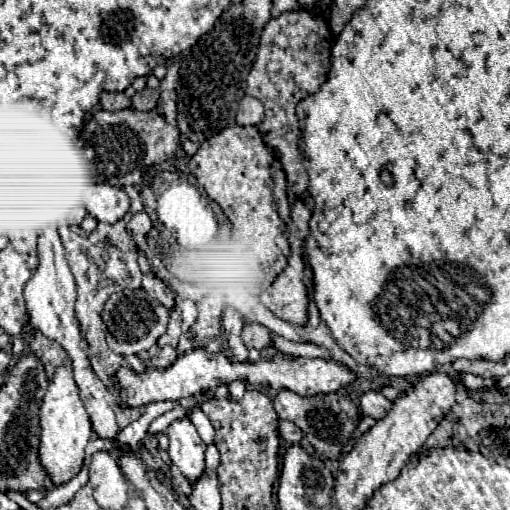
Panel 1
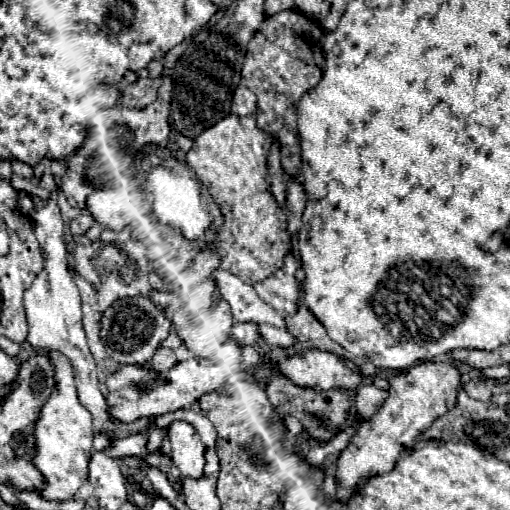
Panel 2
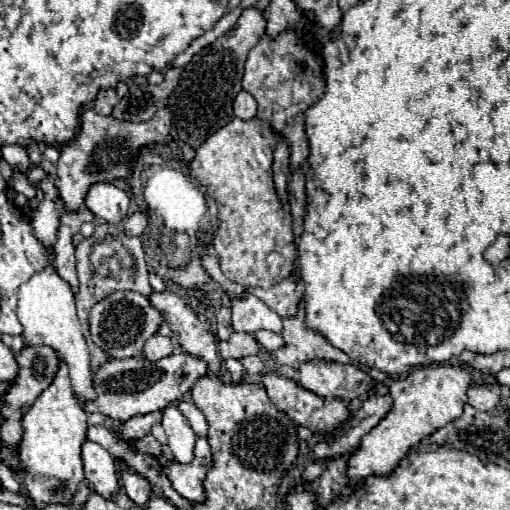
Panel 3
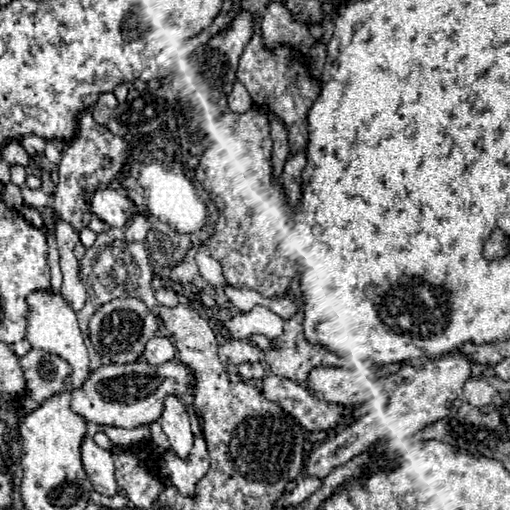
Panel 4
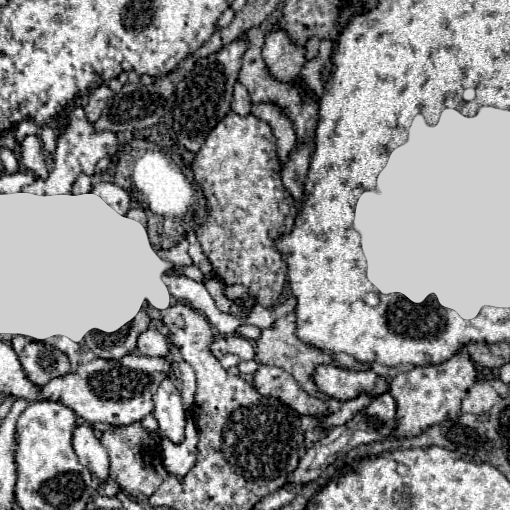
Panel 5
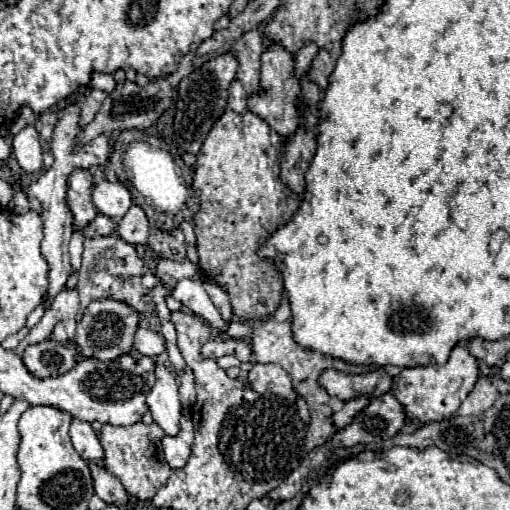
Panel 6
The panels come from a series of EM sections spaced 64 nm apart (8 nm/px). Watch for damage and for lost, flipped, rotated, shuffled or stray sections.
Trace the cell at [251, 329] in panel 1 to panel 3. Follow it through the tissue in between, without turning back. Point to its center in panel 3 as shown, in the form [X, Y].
[240, 345]

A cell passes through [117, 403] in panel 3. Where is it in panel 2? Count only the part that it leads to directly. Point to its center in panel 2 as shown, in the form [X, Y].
[136, 392]

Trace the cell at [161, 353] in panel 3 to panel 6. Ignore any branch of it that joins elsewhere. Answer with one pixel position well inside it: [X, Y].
[149, 343]

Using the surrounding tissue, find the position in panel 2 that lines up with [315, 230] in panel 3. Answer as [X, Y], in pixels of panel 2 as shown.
[311, 223]

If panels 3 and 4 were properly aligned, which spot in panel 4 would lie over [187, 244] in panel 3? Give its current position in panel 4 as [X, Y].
[190, 250]

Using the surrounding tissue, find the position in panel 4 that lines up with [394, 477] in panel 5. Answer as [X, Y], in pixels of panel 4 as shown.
[398, 482]

